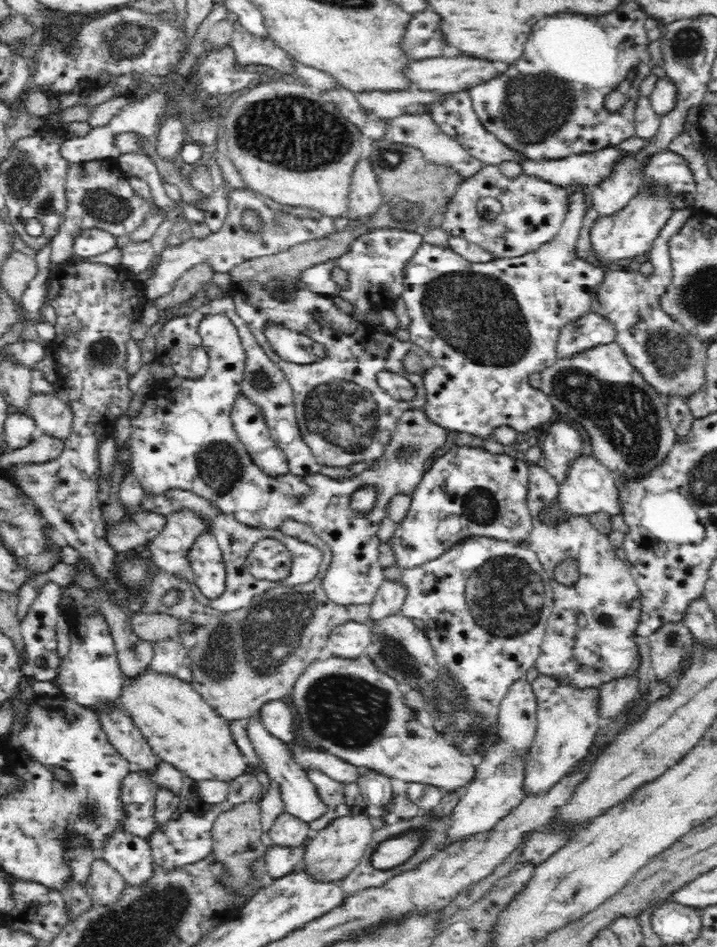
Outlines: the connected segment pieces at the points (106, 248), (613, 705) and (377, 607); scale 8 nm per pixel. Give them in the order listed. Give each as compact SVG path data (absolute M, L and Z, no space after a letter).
M100 229L81 230L73 238L73 255L87 260L109 252L116 246L116 238L109 232Z
M637 671L633 675L624 675L603 682L600 689L600 715L605 721L612 720L638 695L640 678Z
M400 578L400 580L384 579L374 601L370 604L369 620L377 621L385 616L400 612L404 601L406 601L408 592L408 588L402 578Z

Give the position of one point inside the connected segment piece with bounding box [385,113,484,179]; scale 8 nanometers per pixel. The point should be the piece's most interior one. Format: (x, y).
(418, 131)

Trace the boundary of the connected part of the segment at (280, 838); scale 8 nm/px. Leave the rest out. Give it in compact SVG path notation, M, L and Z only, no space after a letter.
M284 811L278 815L268 835L278 846L298 846L306 842L312 833L309 823Z

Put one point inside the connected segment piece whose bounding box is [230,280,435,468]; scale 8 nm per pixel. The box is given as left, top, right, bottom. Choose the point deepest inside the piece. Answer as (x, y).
(346, 418)

